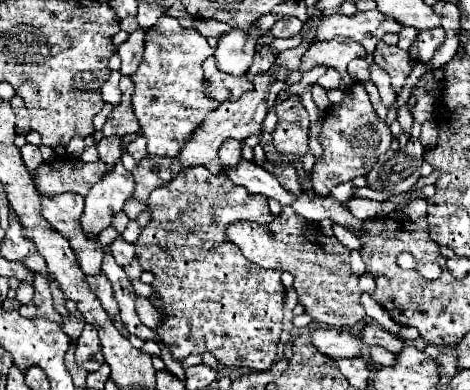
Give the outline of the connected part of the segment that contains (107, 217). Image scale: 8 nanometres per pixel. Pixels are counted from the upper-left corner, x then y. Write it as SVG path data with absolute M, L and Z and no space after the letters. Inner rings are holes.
M119 161L101 181L97 181L85 197L85 211L81 217L83 231L95 235L111 225L113 215L123 209L125 201L133 197L133 175Z

